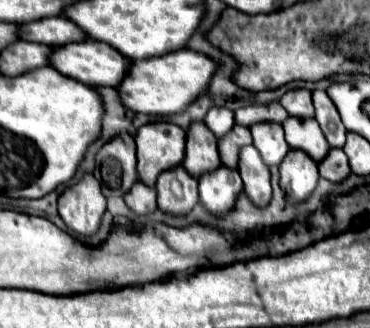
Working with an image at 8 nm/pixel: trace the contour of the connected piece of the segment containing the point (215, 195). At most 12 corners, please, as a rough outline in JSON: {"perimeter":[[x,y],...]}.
{"perimeter":[[218,168],[200,180],[200,202],[226,214],[242,192],[234,168]]}

